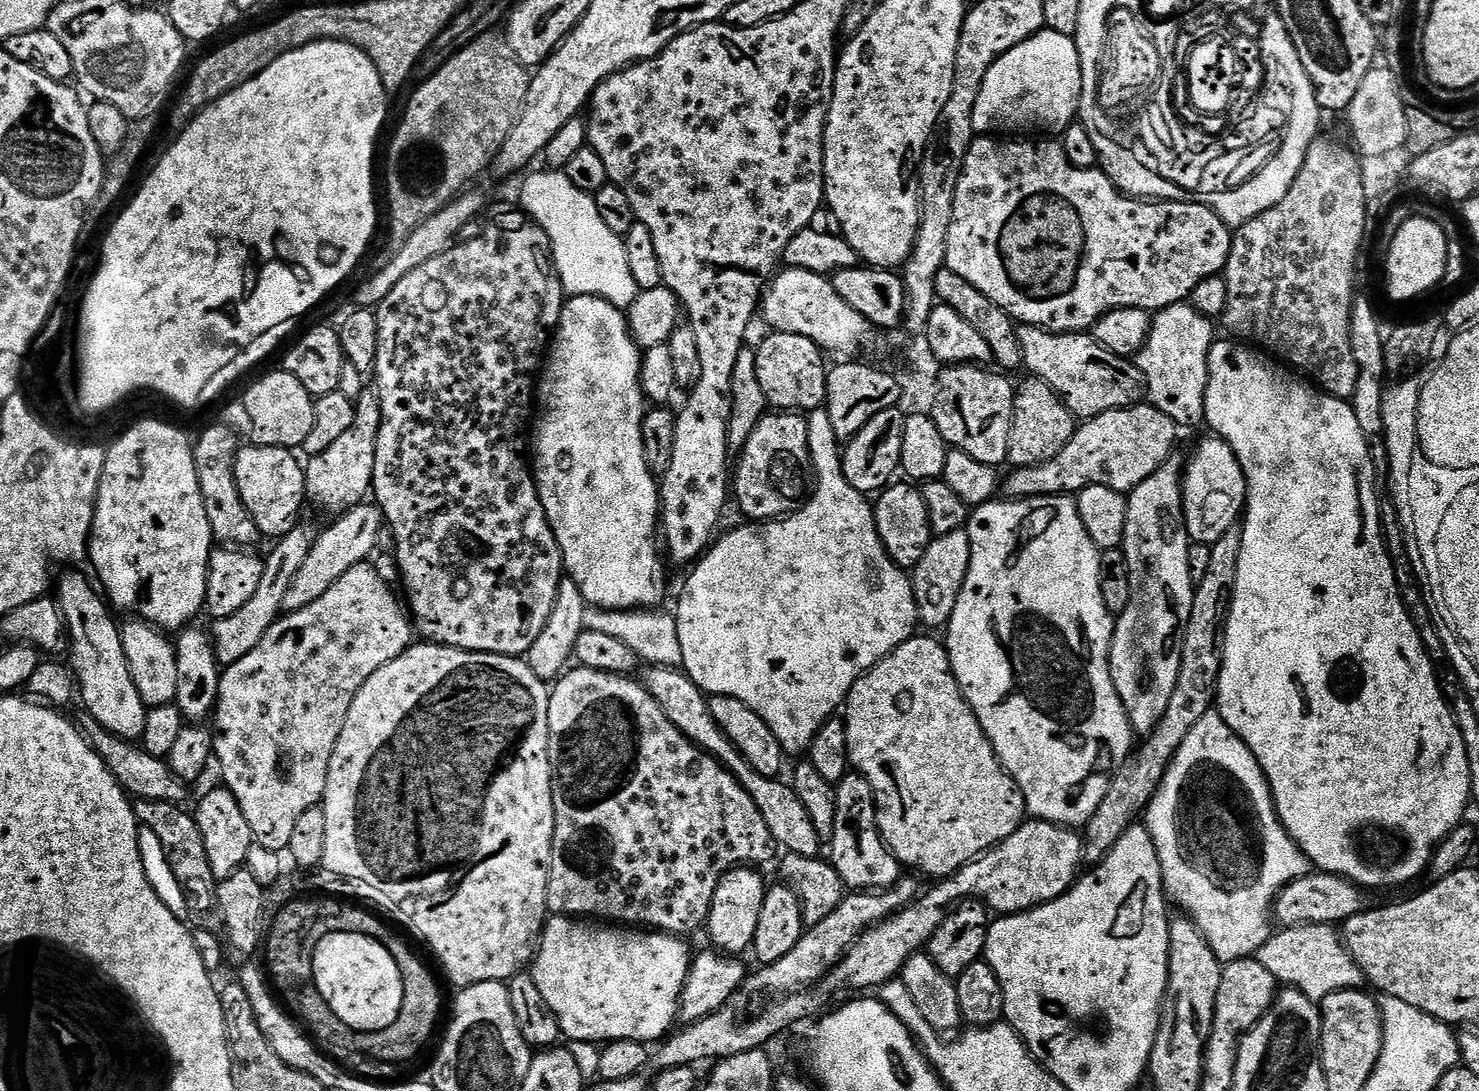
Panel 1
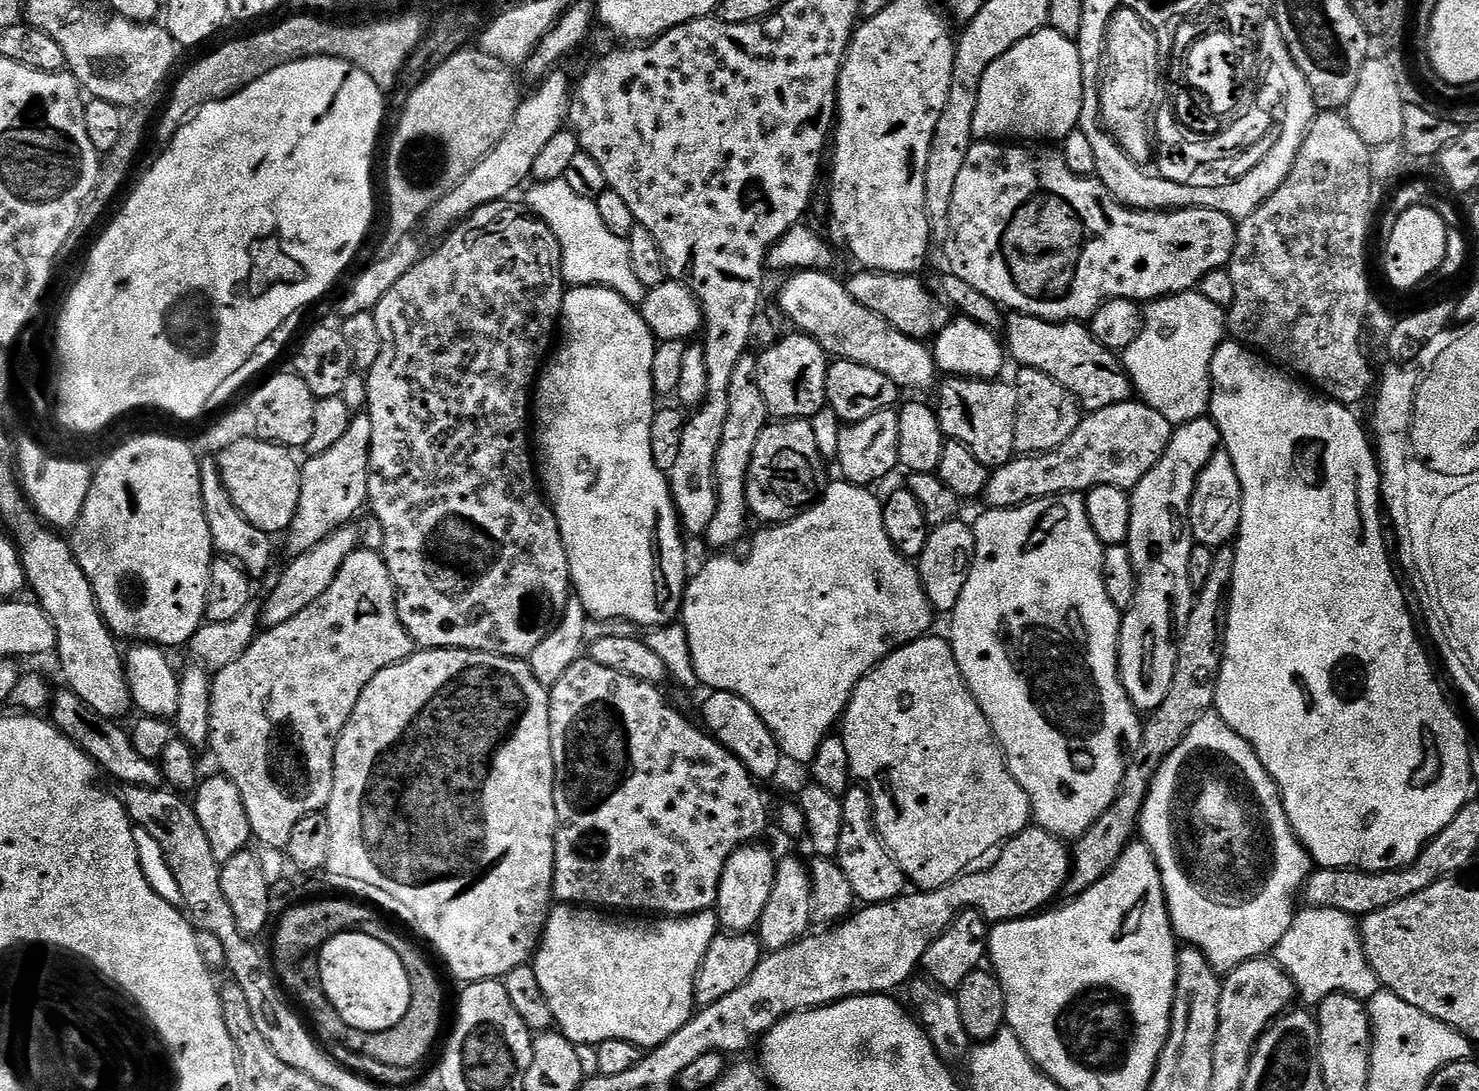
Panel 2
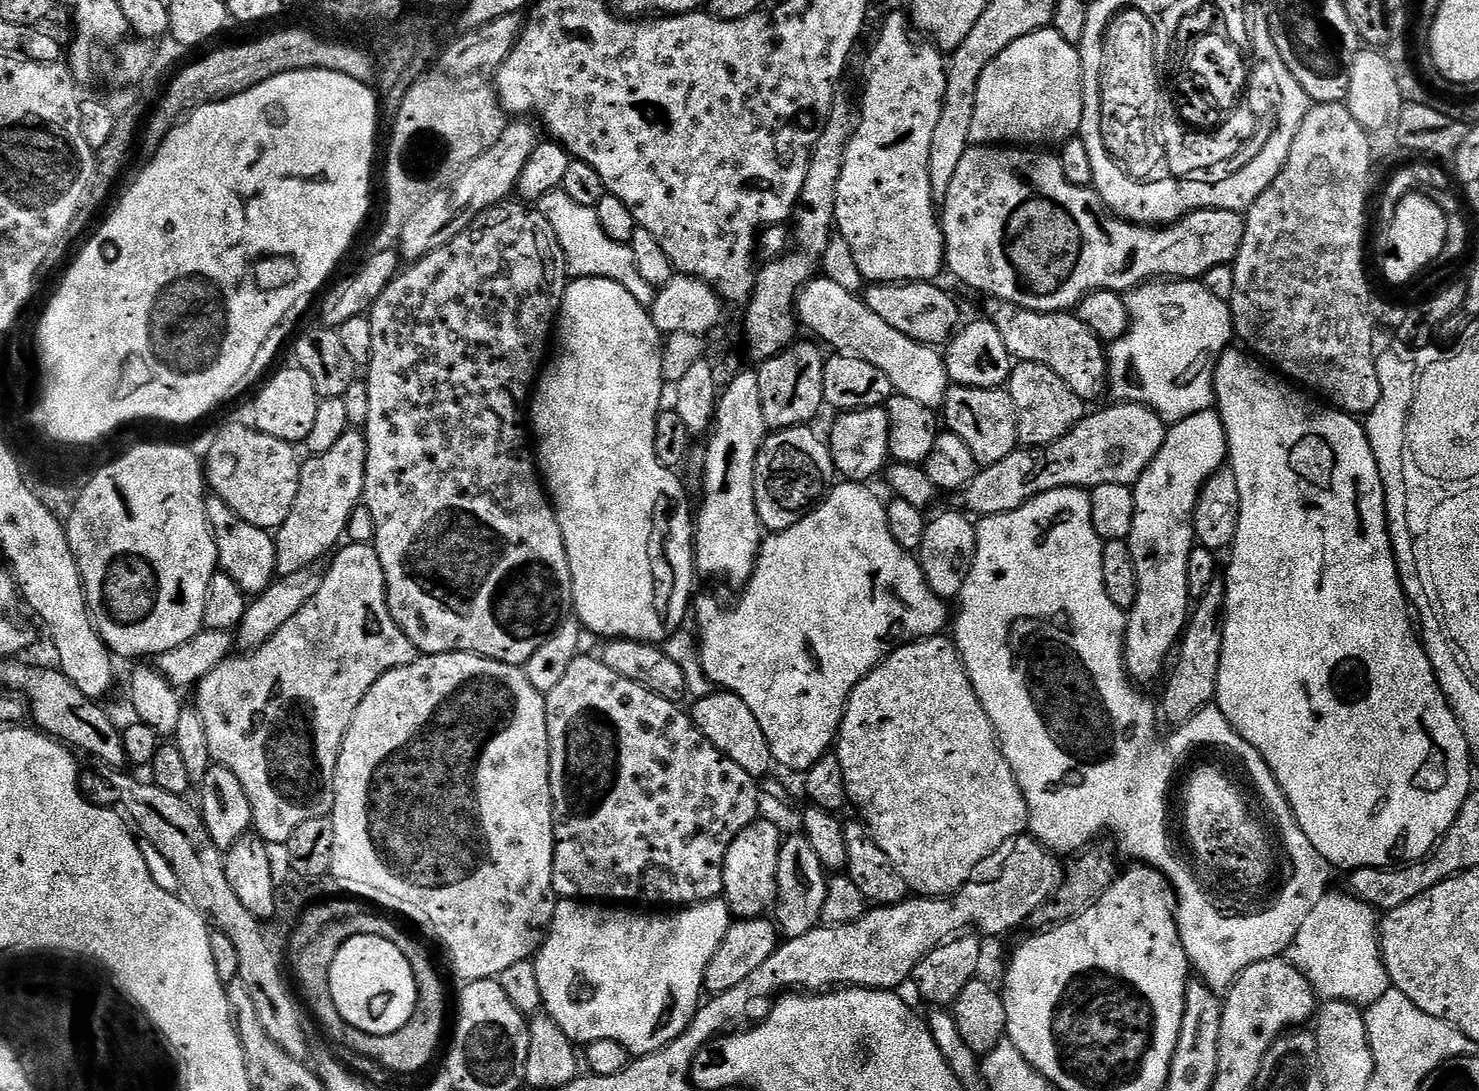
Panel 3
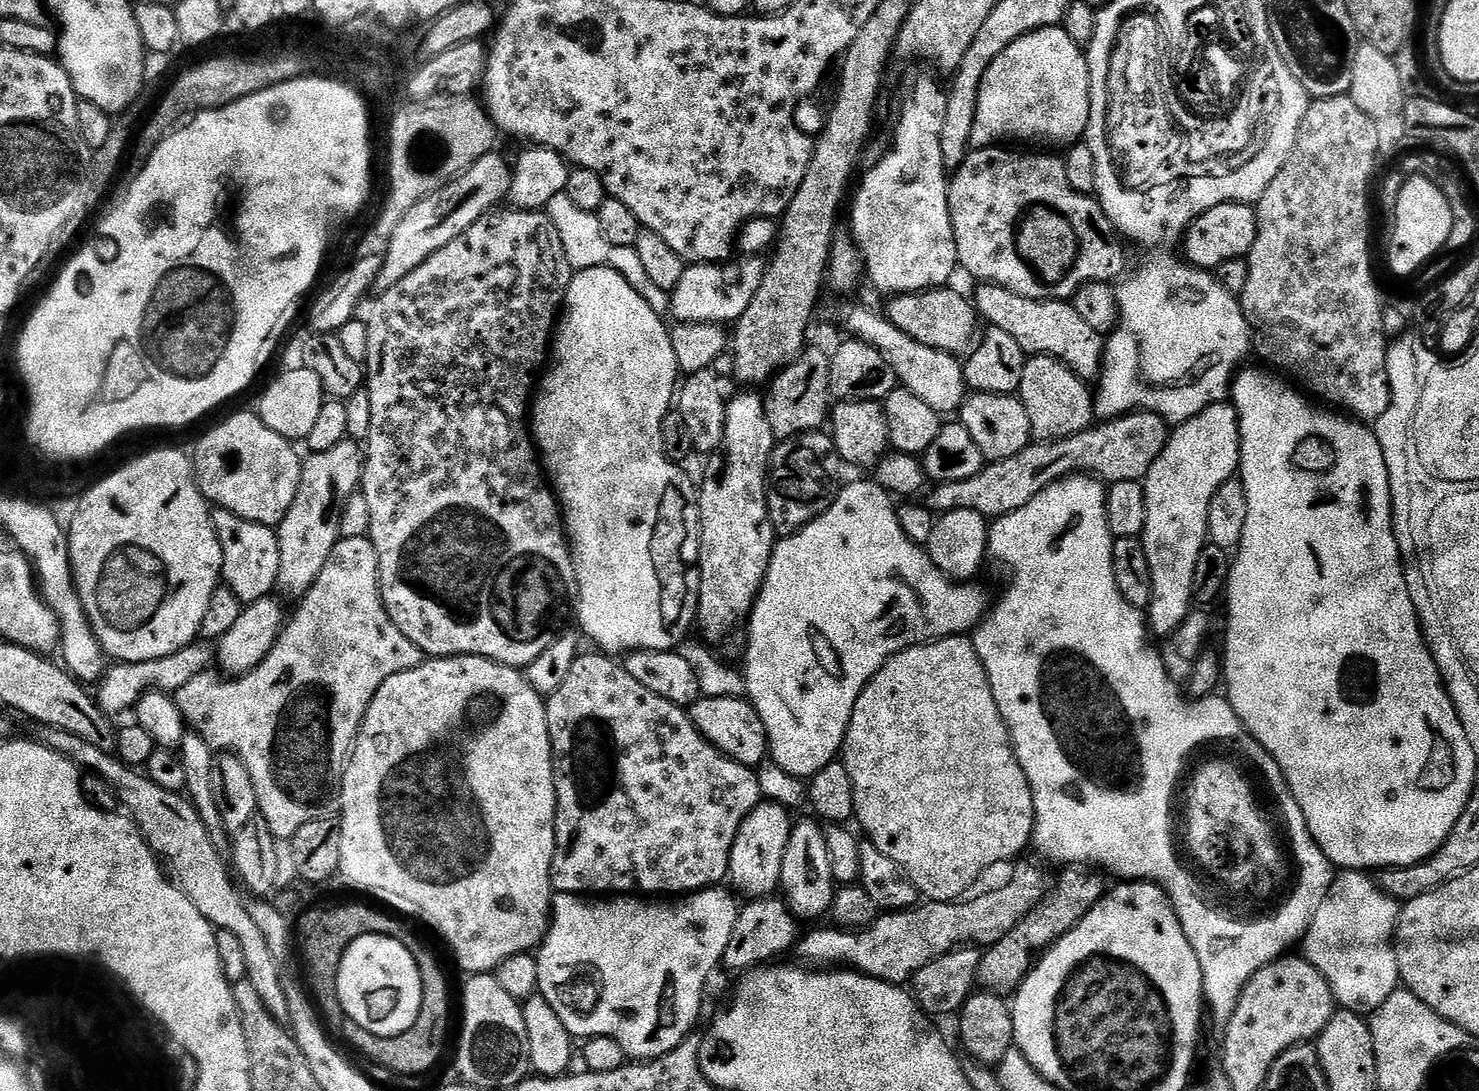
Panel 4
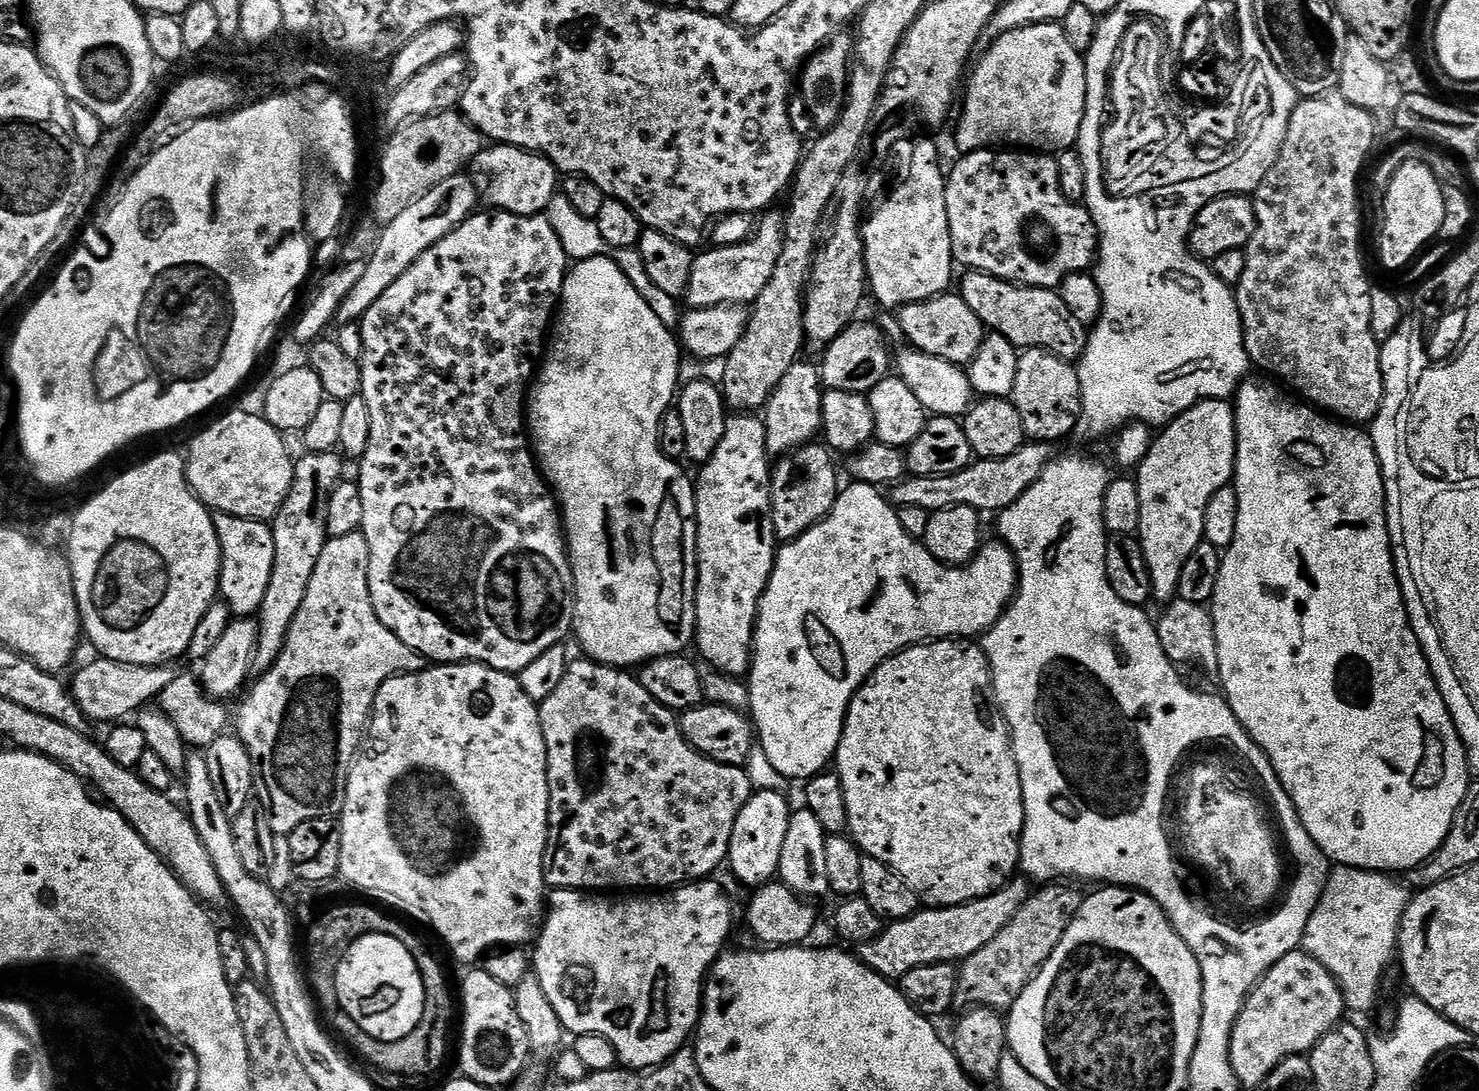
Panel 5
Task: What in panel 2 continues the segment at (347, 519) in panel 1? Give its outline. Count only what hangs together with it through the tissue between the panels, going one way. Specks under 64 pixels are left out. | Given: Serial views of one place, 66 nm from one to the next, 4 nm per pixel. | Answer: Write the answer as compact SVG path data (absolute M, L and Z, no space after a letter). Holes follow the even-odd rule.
M345 526L334 530L334 534L318 542L318 546L306 550L306 554L291 557L287 561L288 569L277 578L276 586L269 594L268 601L263 601L263 627L270 629L274 626L282 626L282 622L290 622L294 614L302 614L302 610L306 610L306 606L310 606L314 598L322 598L322 594L330 590L330 582L334 582L342 562L346 562L346 558L350 558L350 554L361 547L361 544L361 529L356 526Z

